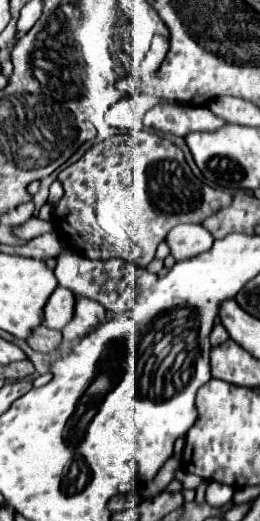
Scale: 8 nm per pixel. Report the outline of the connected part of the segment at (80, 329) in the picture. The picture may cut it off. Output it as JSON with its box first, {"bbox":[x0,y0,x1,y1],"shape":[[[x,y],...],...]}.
{"bbox":[63,296,105,342],"shape":[[[75,296],[75,314],[73,320],[63,328],[63,340],[77,342],[101,322],[105,322],[105,308],[93,300],[87,300],[85,296]]]}

